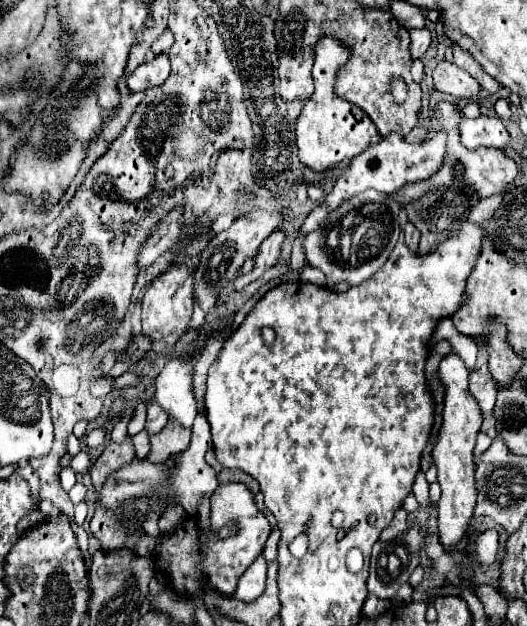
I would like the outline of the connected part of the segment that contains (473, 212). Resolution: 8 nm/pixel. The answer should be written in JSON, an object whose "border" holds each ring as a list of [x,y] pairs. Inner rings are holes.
{"border":[[[494,195],[494,197],[490,197],[490,199],[480,199],[480,201],[470,209],[467,219],[472,223],[476,223],[476,225],[482,225],[482,223],[486,223],[486,221],[492,217],[492,213],[494,213],[496,209],[500,209],[500,205],[498,205],[498,195]]]}

